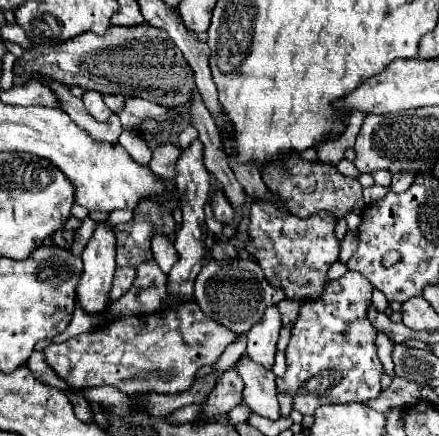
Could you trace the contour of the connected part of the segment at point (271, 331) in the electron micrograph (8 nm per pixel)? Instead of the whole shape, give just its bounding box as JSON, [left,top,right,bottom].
[245,305,283,367]

